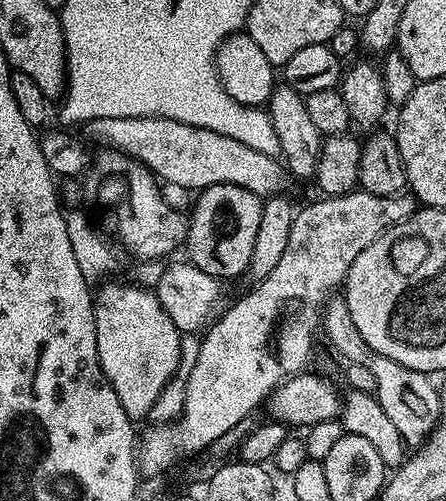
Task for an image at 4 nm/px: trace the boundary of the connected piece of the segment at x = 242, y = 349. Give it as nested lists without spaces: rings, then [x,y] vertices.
[[[360,187],[353,190],[351,193],[344,193],[338,197],[322,196],[321,201],[313,201],[310,205],[305,205],[296,210],[293,215],[293,222],[291,223],[291,236],[287,239],[287,248],[283,250],[283,256],[279,258],[279,264],[271,270],[271,275],[267,275],[263,280],[256,282],[252,287],[250,293],[245,293],[225,314],[218,316],[204,330],[201,346],[197,349],[197,358],[193,361],[193,366],[190,367],[189,373],[185,377],[185,402],[183,403],[183,411],[181,416],[177,418],[176,422],[170,424],[168,427],[149,427],[144,434],[139,437],[139,452],[137,455],[137,463],[139,466],[139,473],[142,478],[157,477],[164,469],[169,469],[176,463],[180,457],[184,459],[192,458],[194,455],[201,452],[201,450],[208,447],[208,444],[217,439],[221,435],[231,431],[239,422],[250,419],[254,416],[253,412],[257,408],[264,406],[268,397],[273,394],[273,390],[278,389],[280,385],[287,380],[288,377],[293,377],[297,373],[306,372],[309,360],[313,357],[313,340],[319,337],[319,330],[321,328],[321,314],[325,311],[325,302],[330,297],[334,296],[344,286],[345,276],[347,271],[351,271],[351,263],[355,263],[355,259],[359,256],[359,251],[363,251],[363,247],[371,247],[371,243],[375,243],[375,239],[380,233],[385,233],[392,225],[398,225],[401,221],[406,221],[412,213],[416,213],[419,208],[419,202],[412,193],[402,191],[395,195],[371,195]]]

